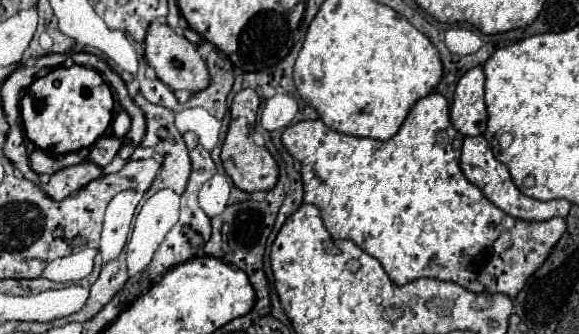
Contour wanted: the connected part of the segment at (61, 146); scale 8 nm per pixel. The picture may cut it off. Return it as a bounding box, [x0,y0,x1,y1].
[20,67,112,157]

